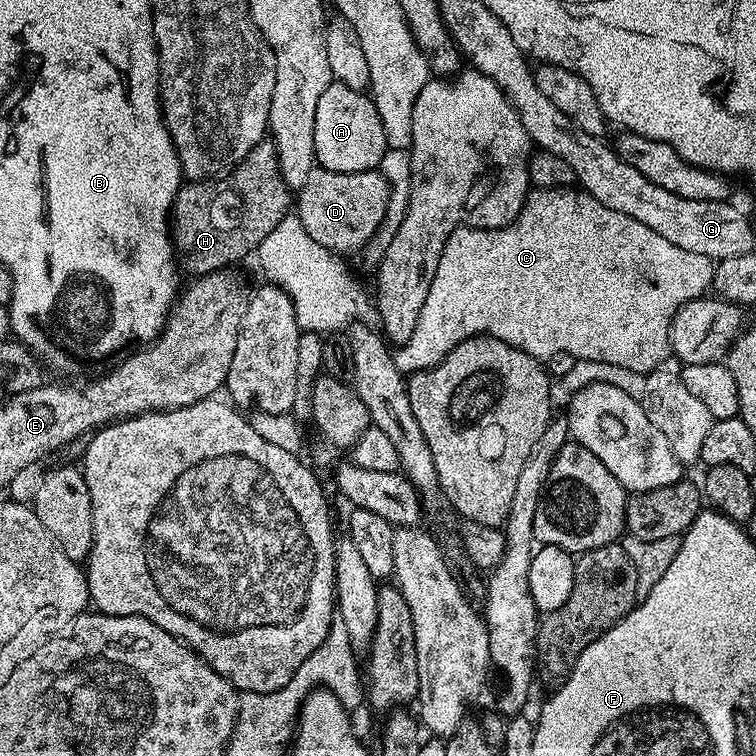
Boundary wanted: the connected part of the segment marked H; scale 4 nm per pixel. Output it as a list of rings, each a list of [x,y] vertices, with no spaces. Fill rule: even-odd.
[[[262,142],[250,150],[250,154],[243,162],[237,164],[230,173],[232,179],[232,192],[236,195],[236,209],[227,212],[224,209],[224,180],[213,179],[211,182],[198,180],[195,182],[181,183],[176,201],[172,204],[170,217],[170,235],[174,249],[175,259],[179,267],[189,272],[189,277],[205,276],[211,272],[218,272],[232,266],[235,260],[243,256],[250,257],[257,251],[264,238],[290,212],[290,189],[280,177],[280,163],[276,157],[276,149],[271,143]]]

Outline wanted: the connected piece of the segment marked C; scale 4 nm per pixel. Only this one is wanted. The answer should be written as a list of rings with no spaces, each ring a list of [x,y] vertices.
[[[537,188],[529,191],[526,202],[513,224],[505,228],[469,228],[461,226],[455,228],[450,238],[444,243],[442,258],[438,262],[438,270],[430,282],[430,294],[426,294],[426,302],[422,302],[422,310],[418,314],[418,326],[414,326],[414,334],[399,349],[398,363],[400,371],[405,374],[421,372],[427,368],[434,368],[462,342],[471,336],[493,336],[502,342],[506,342],[515,348],[521,348],[526,354],[530,354],[535,360],[545,362],[552,354],[566,351],[572,354],[577,362],[593,360],[596,364],[609,364],[612,368],[625,368],[628,372],[640,372],[647,374],[657,371],[664,359],[669,359],[671,338],[670,326],[674,314],[686,302],[699,300],[709,291],[712,282],[713,261],[707,260],[702,254],[684,256],[682,246],[674,246],[674,242],[668,242],[657,236],[616,236],[616,214],[618,210],[604,212],[606,206],[598,202],[594,197],[580,194],[577,200],[556,200],[557,189]]]

